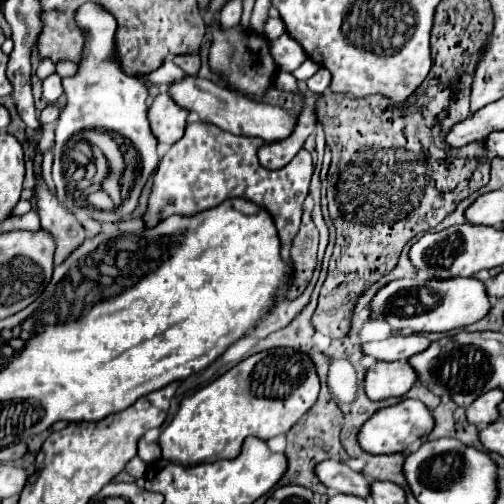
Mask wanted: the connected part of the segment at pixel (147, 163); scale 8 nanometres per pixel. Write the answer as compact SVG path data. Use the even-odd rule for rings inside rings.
M84 4L78 12L76 12L76 22L82 28L84 36L86 36L86 46L84 46L84 54L82 54L82 62L78 66L78 74L72 78L62 78L64 84L64 92L68 96L68 102L56 122L56 146L54 146L54 168L52 168L52 178L56 180L56 192L58 198L62 202L68 202L68 194L66 194L66 180L64 180L64 172L62 172L62 154L64 154L64 146L66 142L82 132L82 130L94 130L94 128L106 128L110 132L116 132L124 138L128 138L134 148L138 150L140 156L140 176L134 184L134 188L130 190L130 196L122 202L120 208L112 210L112 212L96 212L96 220L100 222L120 222L124 216L130 216L136 206L138 206L138 198L140 192L148 180L148 176L152 174L152 170L158 166L158 152L156 152L156 136L150 130L150 122L148 122L148 88L144 86L142 80L126 76L122 72L122 68L112 60L112 50L116 50L116 20L112 18L112 14L108 14L102 6L98 4Z

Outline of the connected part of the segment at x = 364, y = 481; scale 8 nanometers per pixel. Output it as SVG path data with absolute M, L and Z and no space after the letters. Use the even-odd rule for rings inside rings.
M324 460L316 466L316 474L322 484L328 488L336 488L344 494L354 494L360 498L368 498L370 494L370 482L364 474L350 470L340 460Z

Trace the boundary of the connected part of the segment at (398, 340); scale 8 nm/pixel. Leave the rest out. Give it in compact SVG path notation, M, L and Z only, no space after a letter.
M412 334L412 336L390 336L380 342L368 342L364 346L364 354L374 356L376 360L384 362L394 362L394 360L408 360L414 354L426 350L432 342L422 336L422 334Z

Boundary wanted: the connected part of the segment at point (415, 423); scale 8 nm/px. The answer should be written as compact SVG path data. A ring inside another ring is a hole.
M402 400L396 406L378 410L360 430L358 442L370 454L392 454L404 452L412 442L428 436L434 430L434 416L420 400Z

